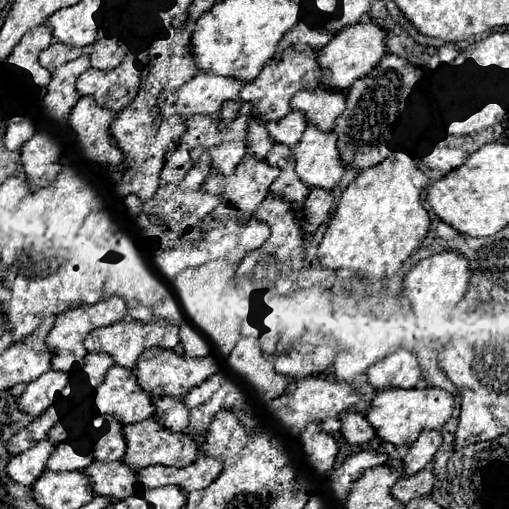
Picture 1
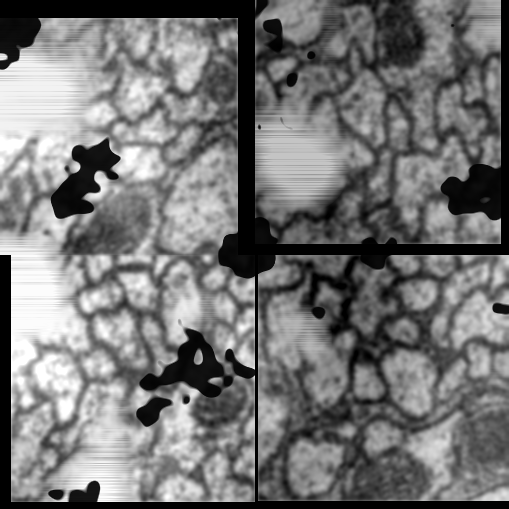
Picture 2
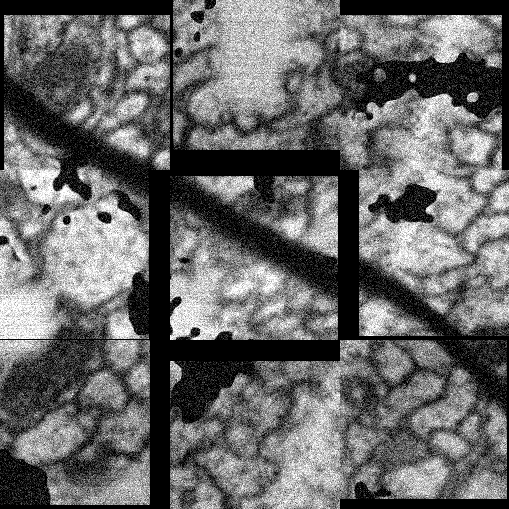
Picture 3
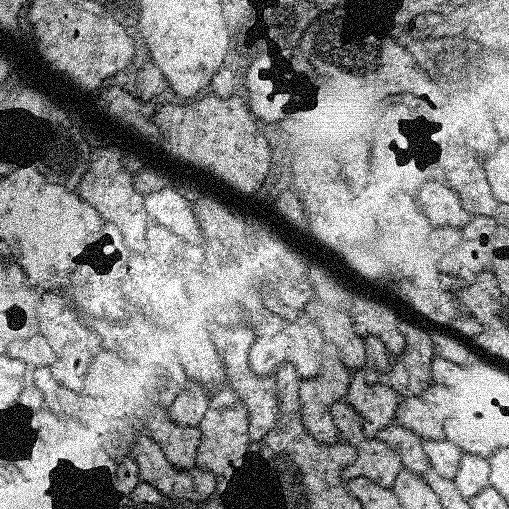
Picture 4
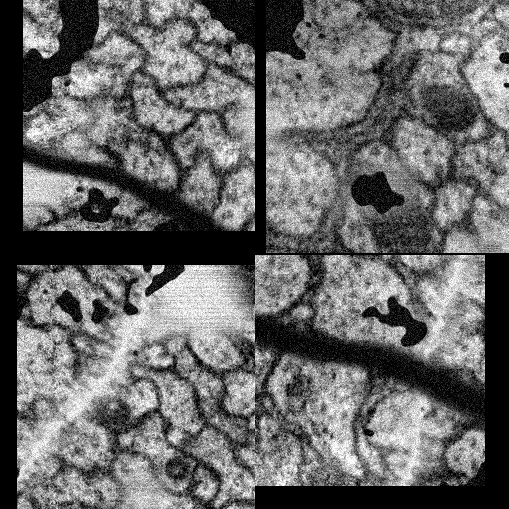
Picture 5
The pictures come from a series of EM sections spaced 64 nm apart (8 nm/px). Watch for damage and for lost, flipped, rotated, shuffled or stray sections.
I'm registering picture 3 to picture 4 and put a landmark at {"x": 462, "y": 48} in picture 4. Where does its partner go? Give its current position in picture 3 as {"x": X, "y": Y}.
{"x": 58, "y": 68}

